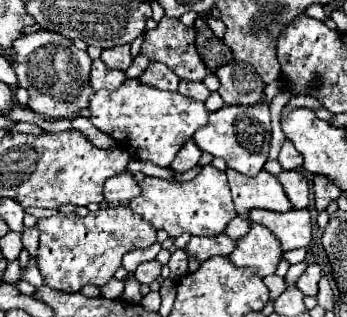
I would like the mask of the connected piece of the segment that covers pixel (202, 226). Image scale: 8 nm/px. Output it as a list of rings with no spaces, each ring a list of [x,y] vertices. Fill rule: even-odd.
[[[212,165],[200,169],[200,173],[186,183],[174,183],[158,177],[144,177],[140,181],[142,193],[130,201],[130,209],[148,219],[156,229],[164,229],[170,237],[182,233],[216,237],[224,233],[226,225],[236,217],[236,209],[230,197],[226,173],[218,171]]]

